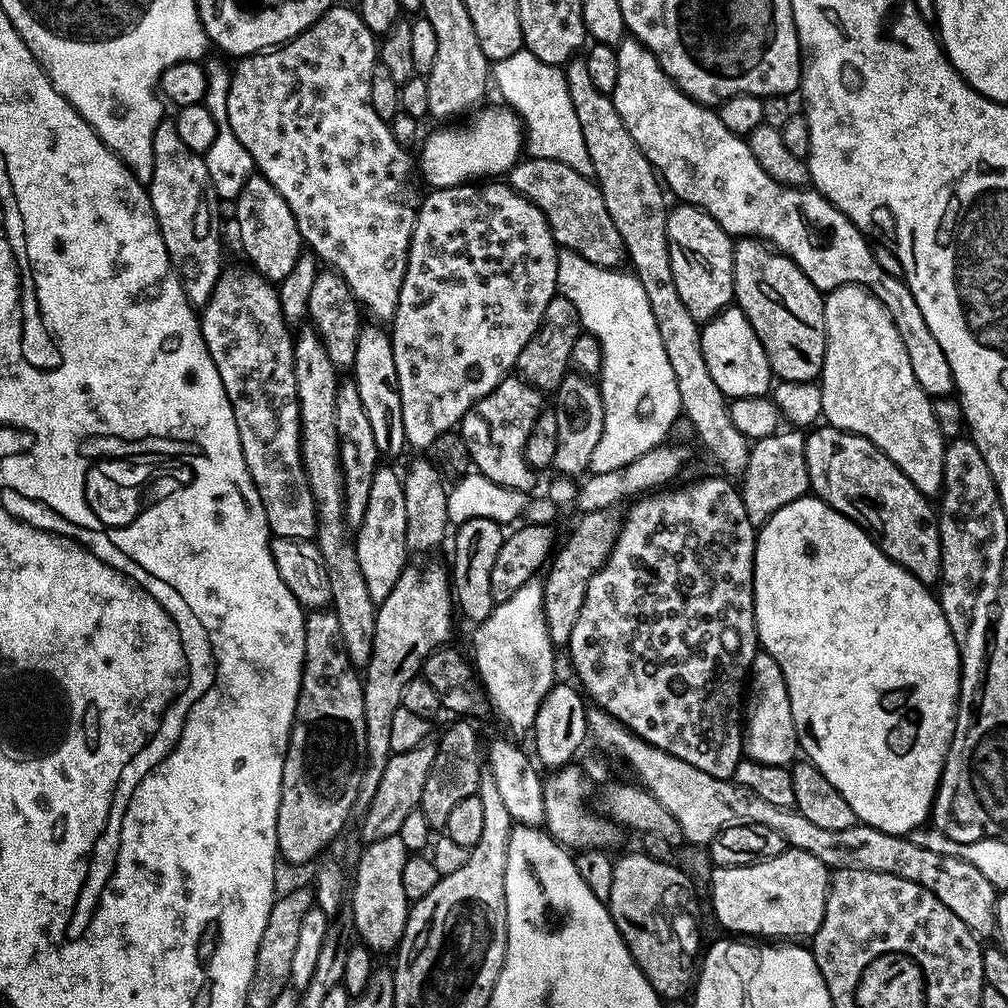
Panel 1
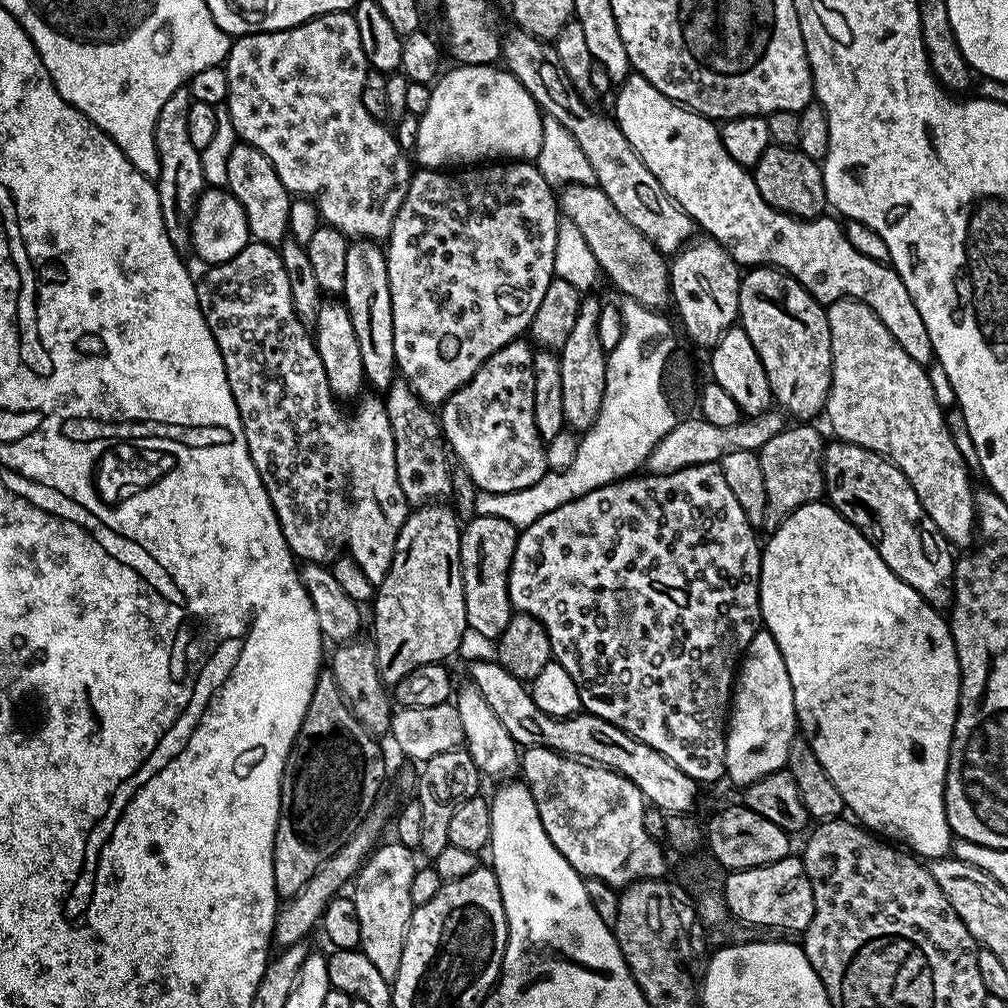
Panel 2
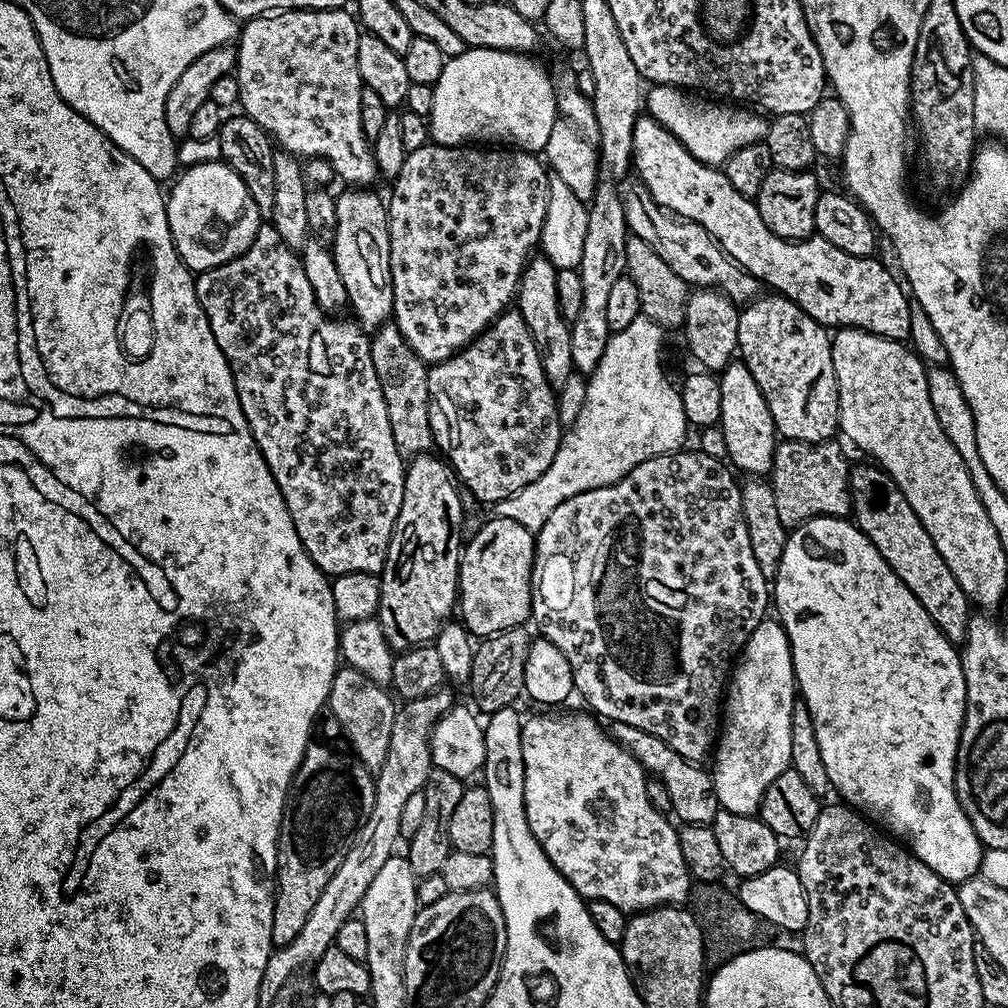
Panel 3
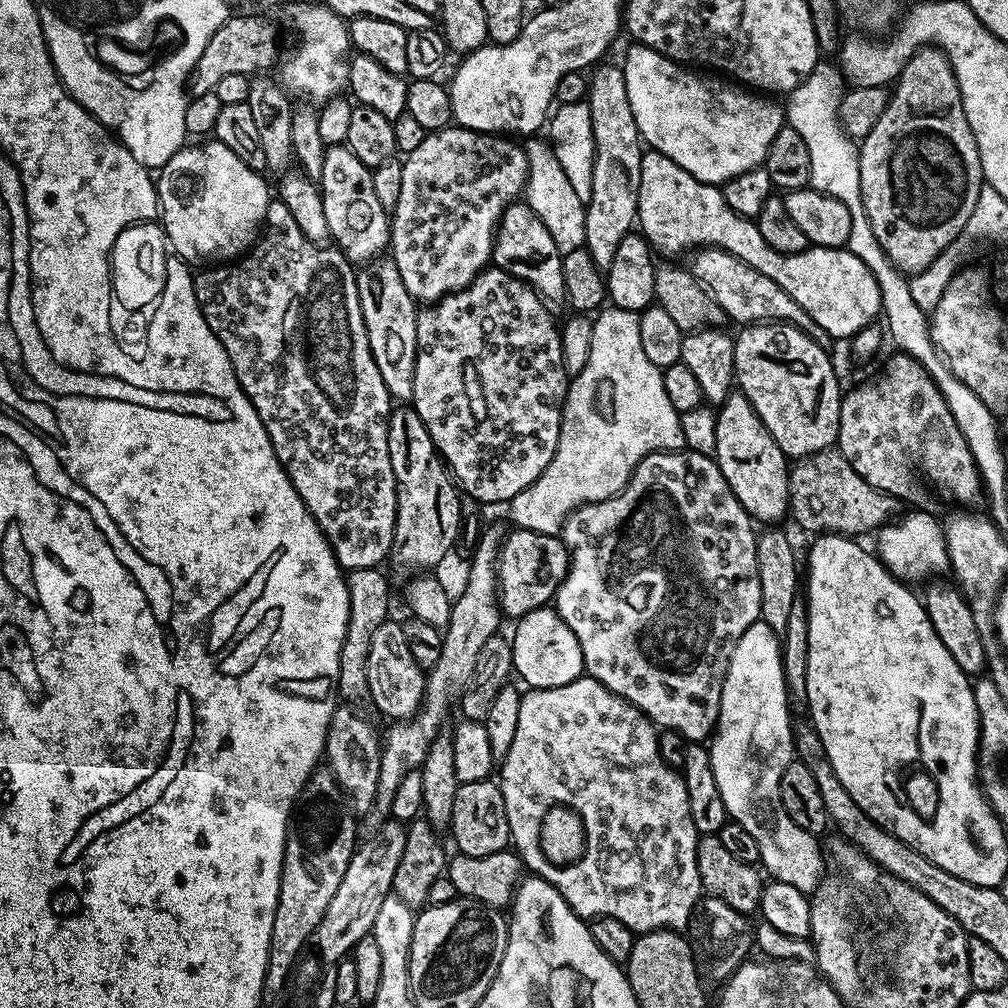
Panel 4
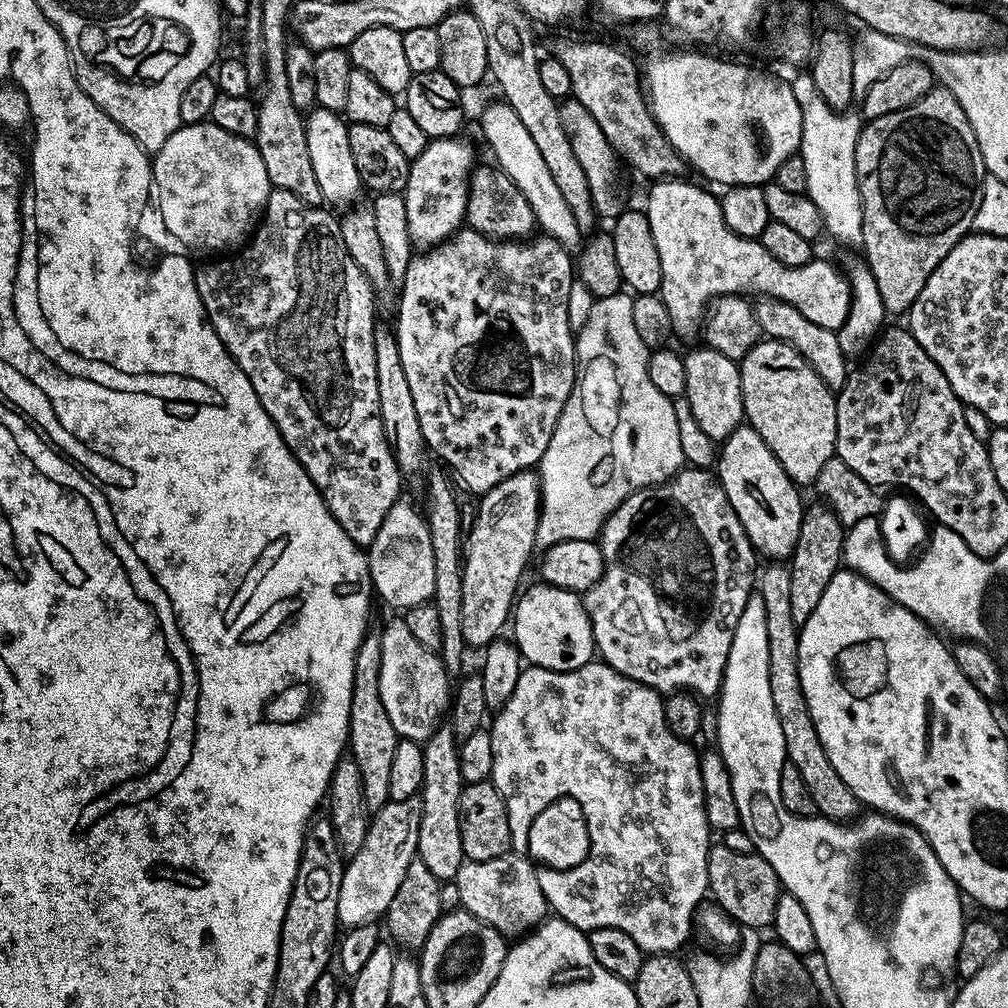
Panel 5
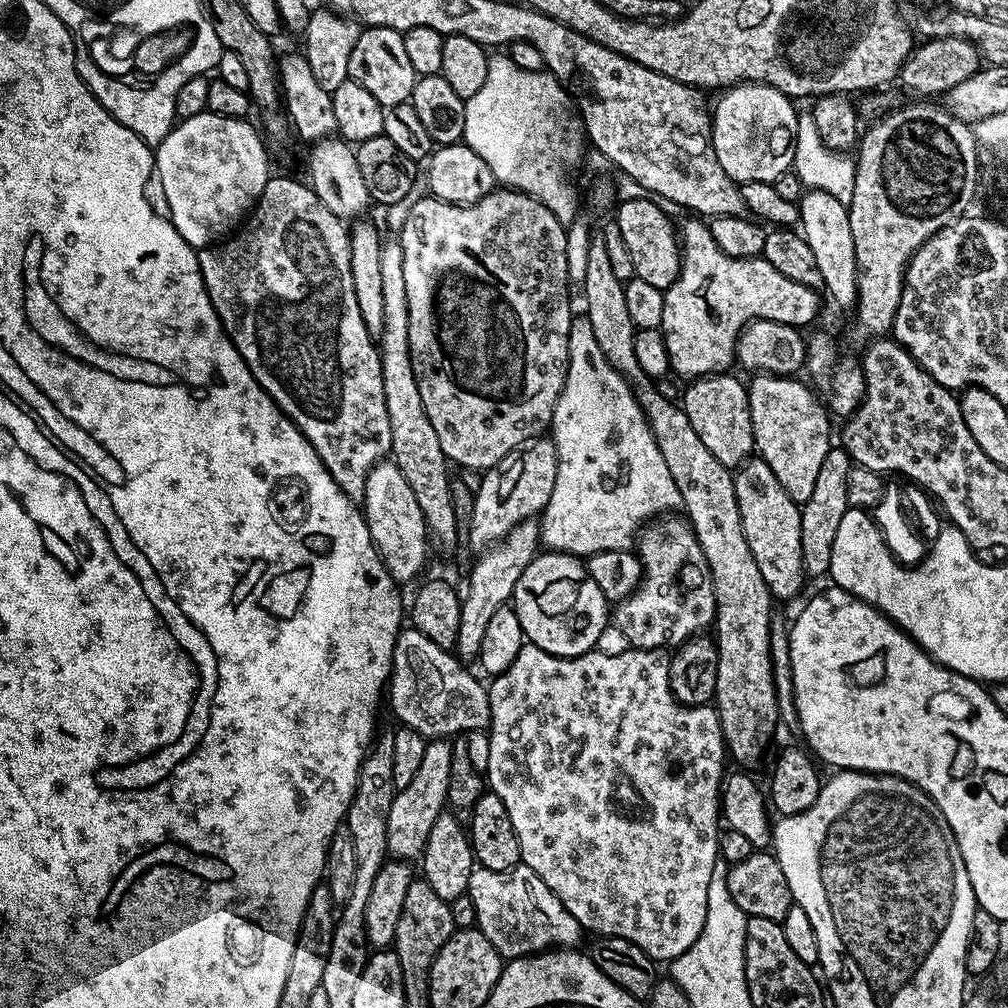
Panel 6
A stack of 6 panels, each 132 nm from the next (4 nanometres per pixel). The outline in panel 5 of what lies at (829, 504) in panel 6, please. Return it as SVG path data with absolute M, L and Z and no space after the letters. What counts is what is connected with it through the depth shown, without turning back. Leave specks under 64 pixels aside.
M823 502L809 503L804 509L802 526L798 530L798 542L794 546L788 569L790 570L790 610L797 626L806 622L814 610L818 610L818 602L822 594L826 594L826 586L842 568L844 559L844 533L846 525Z

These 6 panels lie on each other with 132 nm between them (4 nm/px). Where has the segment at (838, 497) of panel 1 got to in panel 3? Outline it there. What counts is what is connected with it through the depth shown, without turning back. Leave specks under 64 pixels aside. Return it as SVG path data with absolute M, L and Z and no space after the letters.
M872 462L867 463L857 468L855 465L848 474L848 486L852 493L850 516L859 535L872 545L881 560L887 562L889 573L904 585L912 599L919 602L920 608L926 610L936 631L942 633L953 646L963 645L970 615L967 594L962 586L958 586L954 574L950 574L950 566L942 562L942 554L938 554L934 538L926 534L926 526L922 526L918 514L910 510L910 502L906 502L902 490L898 490L883 468Z

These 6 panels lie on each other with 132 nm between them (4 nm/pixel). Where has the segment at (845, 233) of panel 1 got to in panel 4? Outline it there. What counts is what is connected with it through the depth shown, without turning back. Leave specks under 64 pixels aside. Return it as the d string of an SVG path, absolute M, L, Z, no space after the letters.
M655 150L645 151L644 157L642 158L642 178L640 179L640 193L638 194L638 210L636 211L636 215L638 217L639 231L659 255L661 252L664 258L676 258L672 256L678 255L683 248L696 250L701 246L726 250L730 254L742 258L742 262L754 266L754 270L758 270L758 274L766 274L766 278L771 278L773 282L778 282L778 286L782 286L782 290L786 290L786 294L790 294L790 298L794 298L794 302L798 302L798 306L802 306L802 310L806 310L806 314L810 314L810 318L814 318L814 322L818 322L818 326L822 326L822 330L826 330L826 334L830 338L836 338L836 336L845 336L845 338L857 336L863 328L868 327L869 324L873 323L881 315L878 282L874 282L874 274L870 274L870 270L866 270L866 265L863 264L862 258L854 258L854 254L848 251L847 247L817 248L815 246L809 246L805 252L782 254L778 250L774 250L774 246L766 246L766 238L762 238L755 219L734 214L734 210L730 210L730 206L726 206L726 198L724 197L723 191L717 185L703 184L701 180L694 178L686 170L682 170L682 166L678 166L670 158L666 158L662 153Z

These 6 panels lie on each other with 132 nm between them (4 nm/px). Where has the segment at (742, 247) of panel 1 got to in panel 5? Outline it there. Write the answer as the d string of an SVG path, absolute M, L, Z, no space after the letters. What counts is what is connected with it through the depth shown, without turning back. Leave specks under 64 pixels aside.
M760 339L744 355L744 359L739 361L739 366L747 427L762 434L762 442L766 442L770 450L774 450L774 458L782 462L782 470L786 470L786 474L797 486L815 485L818 470L826 466L826 462L836 450L836 397L833 389L828 388L822 378L818 378L810 362L806 362L806 358L802 358L802 354L794 350L794 346L781 340Z

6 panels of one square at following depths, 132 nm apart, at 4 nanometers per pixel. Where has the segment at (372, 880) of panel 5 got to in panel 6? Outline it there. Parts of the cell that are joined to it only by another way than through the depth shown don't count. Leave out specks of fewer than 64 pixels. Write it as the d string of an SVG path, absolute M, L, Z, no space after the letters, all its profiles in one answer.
M431 739L426 742L421 765L409 786L399 789L391 803L387 823L387 848L391 857L412 860L423 853L426 838L434 822L445 811L450 784L450 763L453 758L452 745L447 739Z

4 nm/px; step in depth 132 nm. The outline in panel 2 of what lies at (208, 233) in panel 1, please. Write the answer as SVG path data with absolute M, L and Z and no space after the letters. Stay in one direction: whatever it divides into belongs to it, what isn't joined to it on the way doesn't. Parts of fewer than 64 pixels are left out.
M187 87L174 90L174 94L166 98L162 110L158 110L158 122L154 130L156 149L160 159L160 174L155 181L156 193L160 195L162 218L168 237L178 250L189 247L196 201L200 199L200 193L206 188L200 161L201 149L196 148L194 142L190 142L190 133L186 127L186 118L190 114L192 101L191 91Z

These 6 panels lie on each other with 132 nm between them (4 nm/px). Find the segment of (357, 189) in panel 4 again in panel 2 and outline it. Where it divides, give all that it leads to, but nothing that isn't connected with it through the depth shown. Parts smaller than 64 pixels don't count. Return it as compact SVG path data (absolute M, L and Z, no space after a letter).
M356 238L348 245L346 254L346 286L342 293L343 303L348 305L350 322L354 322L354 334L362 350L364 379L376 390L386 390L397 377L394 358L394 314L388 285L388 257L379 243Z

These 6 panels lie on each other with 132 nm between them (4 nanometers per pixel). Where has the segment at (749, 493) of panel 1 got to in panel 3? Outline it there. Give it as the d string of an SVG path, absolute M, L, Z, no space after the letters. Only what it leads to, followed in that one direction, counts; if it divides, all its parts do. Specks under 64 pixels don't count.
M781 439L774 450L770 483L778 506L782 526L798 528L807 520L844 518L852 510L852 493L848 486L850 463L840 449L841 441L822 442Z

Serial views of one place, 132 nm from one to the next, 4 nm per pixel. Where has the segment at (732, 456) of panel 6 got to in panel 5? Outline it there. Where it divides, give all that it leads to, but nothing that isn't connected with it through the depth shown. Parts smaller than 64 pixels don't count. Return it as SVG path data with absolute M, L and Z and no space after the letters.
M699 347L684 356L686 390L683 399L688 400L688 408L692 411L692 420L697 430L708 440L723 442L745 423L740 366L737 361L726 358L726 354L718 354L718 350Z

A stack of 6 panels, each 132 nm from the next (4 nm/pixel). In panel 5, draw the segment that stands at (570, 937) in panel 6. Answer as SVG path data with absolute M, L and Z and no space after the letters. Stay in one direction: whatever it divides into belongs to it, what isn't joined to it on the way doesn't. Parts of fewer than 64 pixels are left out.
M509 854L490 858L490 862L465 860L455 882L461 895L463 911L474 914L482 922L494 926L505 938L523 938L540 927L550 909L538 886L536 868L527 855Z

